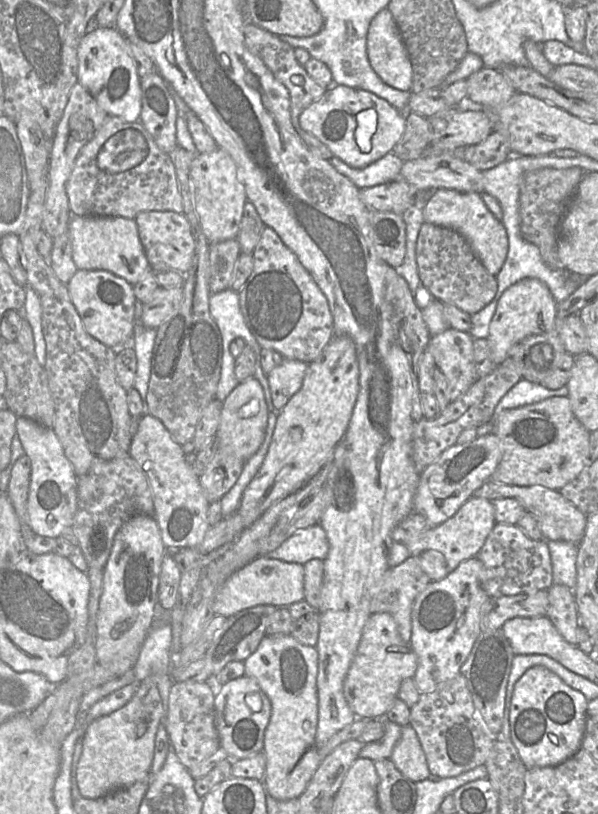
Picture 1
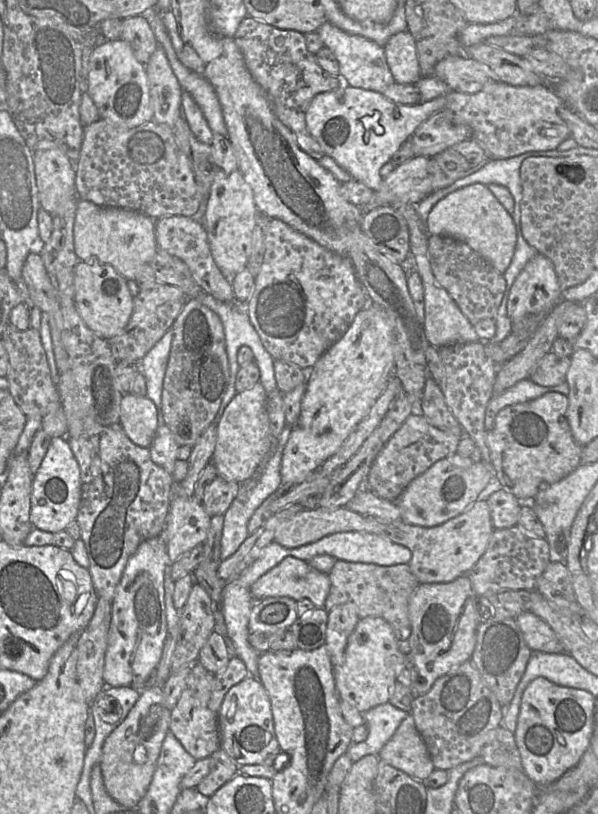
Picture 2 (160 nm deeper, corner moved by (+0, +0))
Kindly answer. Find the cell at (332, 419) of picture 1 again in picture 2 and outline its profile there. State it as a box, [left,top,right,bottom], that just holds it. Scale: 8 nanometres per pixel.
[280,301,394,484]

